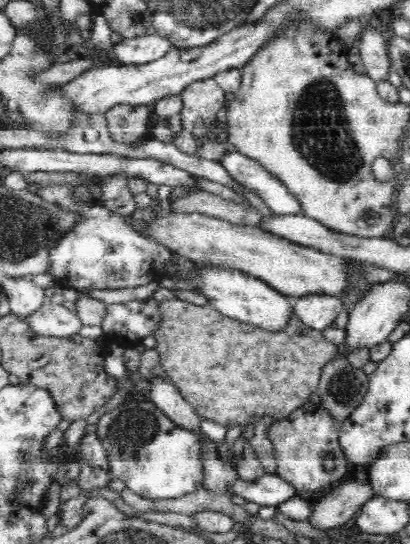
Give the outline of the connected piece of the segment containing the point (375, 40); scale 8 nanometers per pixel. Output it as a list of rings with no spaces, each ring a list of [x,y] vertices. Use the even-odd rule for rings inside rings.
[[[364,23],[359,51],[362,63],[366,66],[367,75],[376,83],[388,81],[391,71],[391,60],[386,48],[388,34],[382,33]]]

